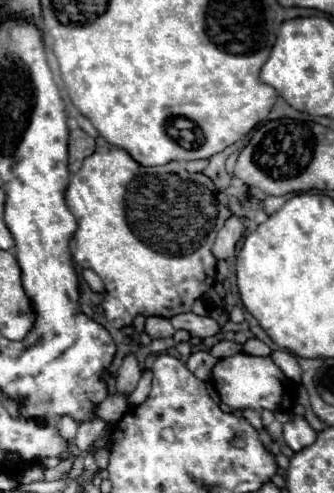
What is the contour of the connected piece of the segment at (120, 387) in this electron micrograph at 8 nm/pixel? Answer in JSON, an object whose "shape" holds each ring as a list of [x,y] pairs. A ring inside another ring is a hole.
{"shape":[[[129,354],[129,356],[123,360],[123,364],[121,364],[119,372],[117,372],[117,378],[115,378],[115,392],[129,396],[129,394],[135,390],[139,378],[141,378],[141,368],[139,368],[137,360]]]}

